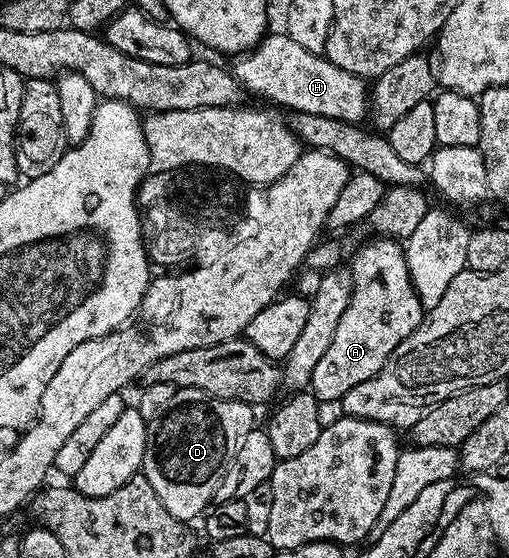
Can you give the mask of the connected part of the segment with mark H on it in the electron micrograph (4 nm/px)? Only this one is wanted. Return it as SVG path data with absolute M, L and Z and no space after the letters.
M286 32L268 33L253 50L247 51L233 66L235 79L244 91L260 94L291 112L309 112L313 116L329 116L342 122L362 123L369 114L369 86L358 73L337 68L323 54L301 48Z

